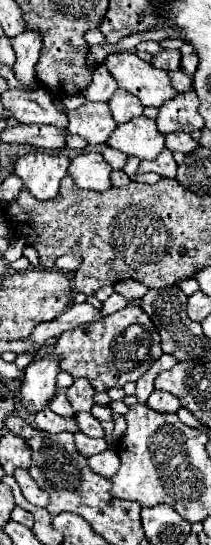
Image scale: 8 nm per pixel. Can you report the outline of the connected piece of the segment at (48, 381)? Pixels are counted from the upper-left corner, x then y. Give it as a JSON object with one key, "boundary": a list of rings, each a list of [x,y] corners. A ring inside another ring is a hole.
{"boundary":[[[47,354],[45,358],[33,360],[25,368],[25,380],[21,386],[21,402],[33,412],[45,408],[47,398],[55,392],[55,380],[61,372],[59,360],[55,354]]]}

